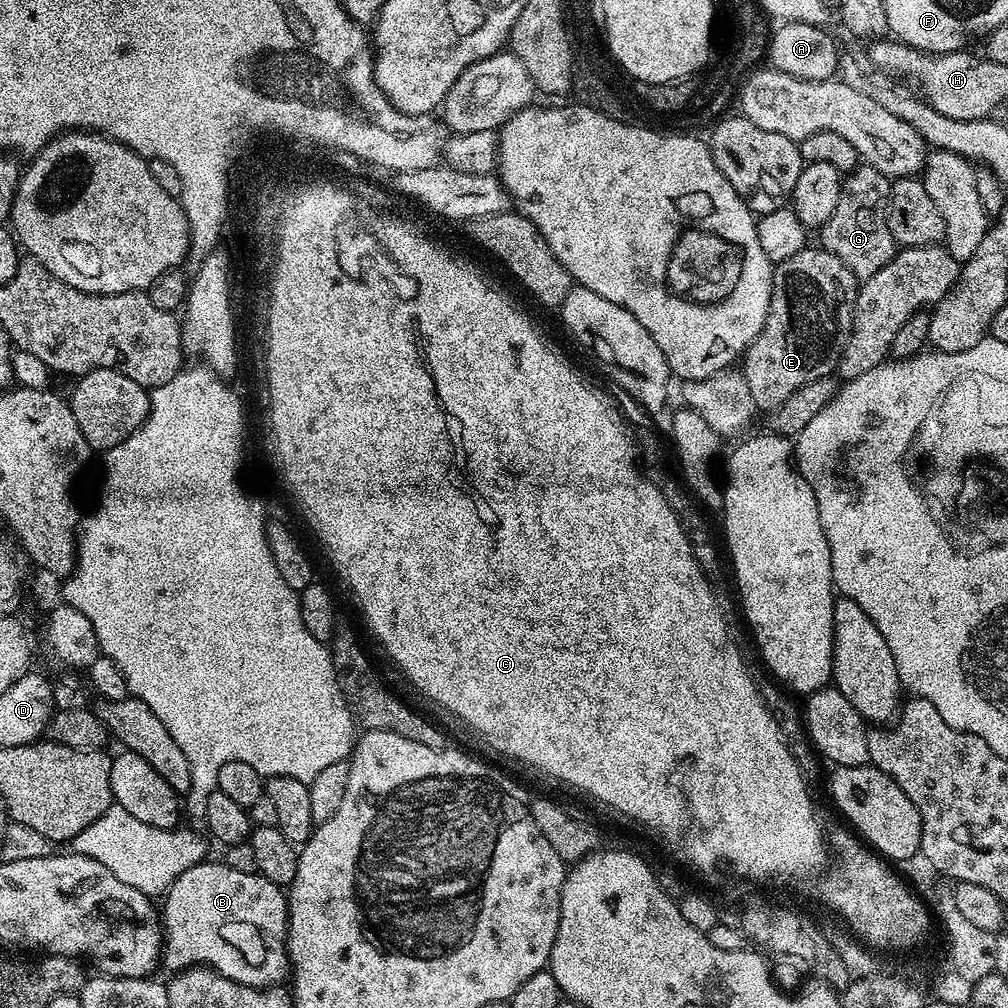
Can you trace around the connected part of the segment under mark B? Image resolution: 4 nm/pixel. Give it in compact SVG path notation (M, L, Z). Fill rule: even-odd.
M205 862L190 866L163 893L162 964L175 974L185 968L203 966L251 988L274 988L283 985L290 976L288 963L288 898L281 885L270 882L259 872L242 874L230 870L223 862Z

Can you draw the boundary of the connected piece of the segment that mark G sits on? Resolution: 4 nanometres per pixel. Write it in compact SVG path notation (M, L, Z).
M861 163L841 183L838 206L834 206L834 214L830 214L823 228L819 229L823 251L839 258L842 266L846 266L857 281L863 282L878 274L878 270L882 270L882 266L889 264L897 254L898 245L888 225L891 189L891 179L879 173L874 166Z

